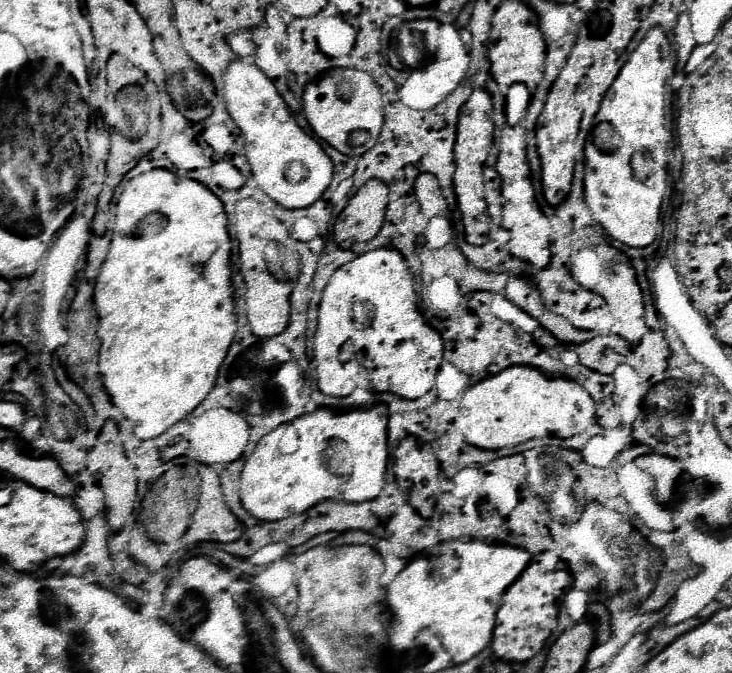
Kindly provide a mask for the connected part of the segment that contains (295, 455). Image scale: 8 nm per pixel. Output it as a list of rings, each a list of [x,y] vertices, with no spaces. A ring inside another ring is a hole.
[[[375,405],[365,411],[333,413],[325,407],[297,417],[291,423],[275,427],[261,437],[257,449],[249,455],[241,473],[241,507],[255,519],[277,521],[293,515],[301,515],[325,499],[341,499],[349,503],[361,503],[379,497],[385,487],[387,470],[387,405]]]

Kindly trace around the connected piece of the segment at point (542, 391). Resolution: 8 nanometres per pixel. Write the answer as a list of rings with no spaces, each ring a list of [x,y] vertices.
[[[525,365],[507,367],[475,387],[469,387],[455,417],[459,433],[469,445],[479,449],[501,449],[547,435],[567,439],[583,433],[593,423],[595,403],[583,387],[565,377],[547,377]]]

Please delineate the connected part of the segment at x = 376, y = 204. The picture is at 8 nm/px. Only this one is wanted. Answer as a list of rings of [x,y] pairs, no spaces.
[[[367,181],[349,201],[349,205],[337,215],[333,241],[341,249],[351,249],[357,243],[373,239],[383,223],[389,203],[389,189],[383,181]]]

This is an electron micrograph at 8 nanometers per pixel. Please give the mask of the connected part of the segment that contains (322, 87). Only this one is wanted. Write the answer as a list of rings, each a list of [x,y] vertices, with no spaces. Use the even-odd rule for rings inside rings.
[[[327,69],[309,81],[301,95],[303,115],[313,131],[339,153],[355,157],[367,153],[383,127],[381,89],[373,77],[359,69]]]

